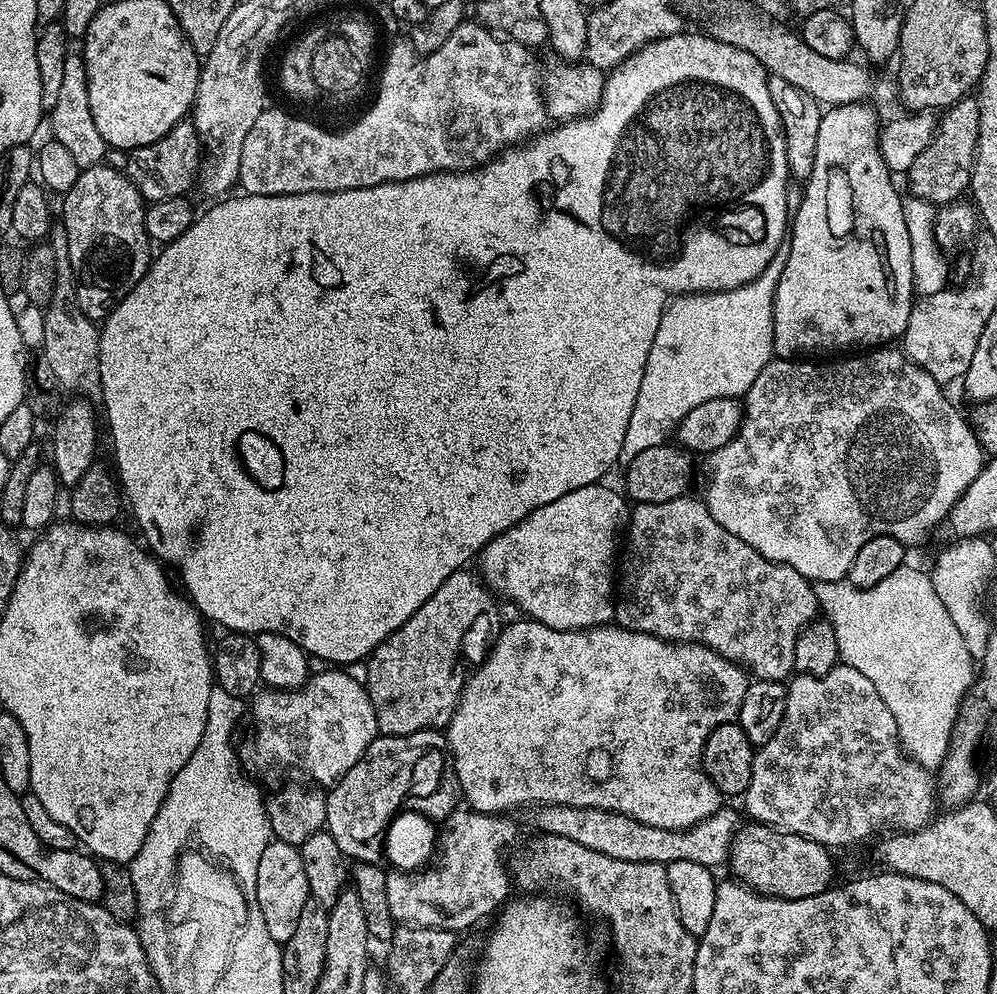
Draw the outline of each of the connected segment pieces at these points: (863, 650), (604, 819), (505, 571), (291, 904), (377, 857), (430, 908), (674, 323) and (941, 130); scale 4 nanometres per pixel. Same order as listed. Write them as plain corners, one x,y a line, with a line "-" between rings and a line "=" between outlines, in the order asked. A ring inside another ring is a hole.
905,566
894,570
894,574
889,574
886,578
882,578
882,582
878,582
878,586
855,588
853,584
848,583
847,579
842,579
826,582
825,584
817,583
815,590
817,605
822,609
823,615
832,621
834,638
838,642
839,663
858,670
858,674
866,674
866,678
870,678
870,682
874,682
874,690
878,690
878,694
882,694
882,702
886,702
886,706
890,706
890,714
894,714
894,722
898,726
900,747
903,748
905,754
914,762
922,765
923,768
929,770
939,769
948,754
948,747
952,741
954,722
958,718
958,710
974,683
974,659
970,654
970,650
966,648
965,639
962,638
961,631
958,630
949,611
946,610
941,599
938,598
931,575
925,570
923,572
920,568
=
549,804
539,807
535,812
534,822
545,835
566,837
589,847
590,850
597,850
623,861
654,862
665,866
674,861
688,861
718,868
718,865
727,861
732,840
742,826
741,811
728,806
722,806
710,818
682,831
662,830
661,827
647,826
628,815
592,807
=
601,482
570,490
570,494
562,494
562,498
546,502
546,506
538,506
538,510
522,518
522,522
498,534
498,538
489,542
478,557
483,583
493,593
513,600
524,611
521,613
525,617
559,632
575,632
581,628
597,628
613,623
616,615
614,585
618,580
616,543
619,540
621,543
622,533
630,519
630,504
619,491
616,493
606,485
=
277,839
268,843
266,850
262,850
261,860
258,861
256,897
258,910
262,910
262,922
266,922
270,938
274,938
282,946
290,938
290,934
294,934
294,926
298,926
298,918
302,915
302,906
306,906
310,899
299,847
=
427,728
405,736
377,735
375,740
366,746
366,754
346,770
339,782
331,785
325,802
326,831
338,842
338,850
342,850
345,858
361,864
380,864
384,856
384,835
394,816
401,811
405,798
413,791
416,763
427,751
443,749
446,736
443,731
=
467,806
454,808
443,817
438,851
427,866
415,871
388,872
386,895
397,925
444,928
460,934
483,916
491,917
509,899
504,851
516,840
515,822
504,814
473,812
=
773,262
768,265
758,278
738,286
734,290
722,290
721,292
689,292
683,296
677,296
668,301
662,318
658,322
658,334
654,334
654,346
650,346
650,358
646,358
646,370
642,374
642,386
638,386
638,399
634,401
634,414
630,414
630,426
626,426
626,442
622,442
621,457
625,461
634,459
642,450
650,450
654,446
665,443
675,433
676,425
694,410
694,406
702,406
702,402
710,402
710,398
740,398
750,390
750,386
758,374
768,363
774,359
772,347
774,346
774,294
778,286
781,265
=
965,98
947,109
939,117
930,146
926,146
926,150
922,150
922,154
918,154
918,158
914,158
914,162
908,167
906,179
908,179
909,189
907,191
933,206
947,206
959,201
963,197
960,195
963,192
965,195
969,191
972,182
979,125
979,99

